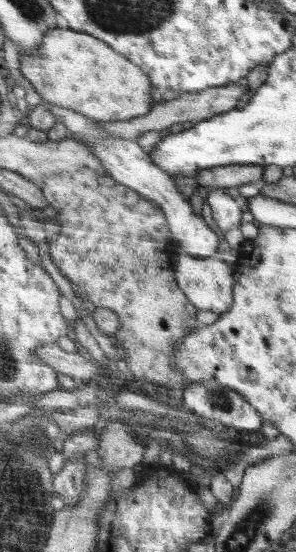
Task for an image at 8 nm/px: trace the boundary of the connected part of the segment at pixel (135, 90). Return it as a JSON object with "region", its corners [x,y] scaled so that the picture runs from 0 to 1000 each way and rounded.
{"region":[[[213,43],[149,63],[135,87],[108,101],[71,101],[68,116],[64,132],[78,134],[145,181],[253,197],[334,221],[449,217],[497,210],[517,197],[514,145],[473,120],[436,111],[419,98],[395,96],[365,76],[321,71],[307,62],[247,56]]]}

